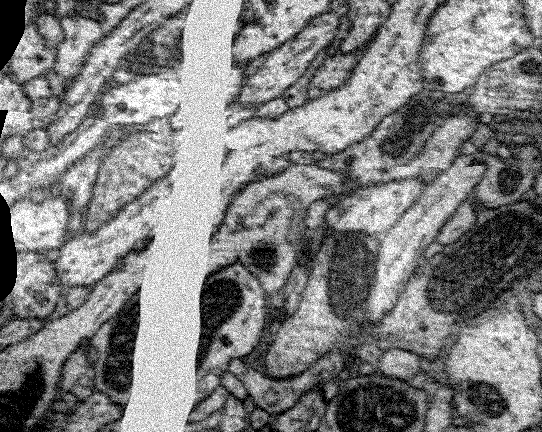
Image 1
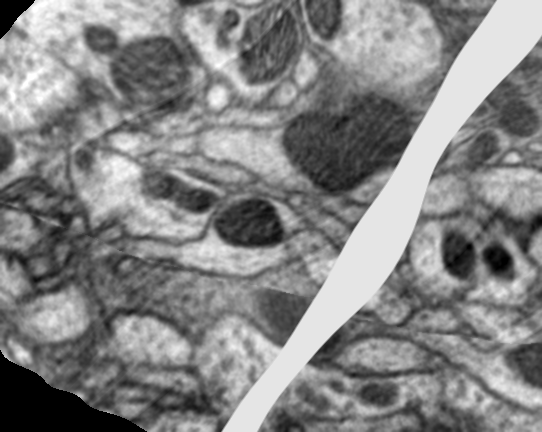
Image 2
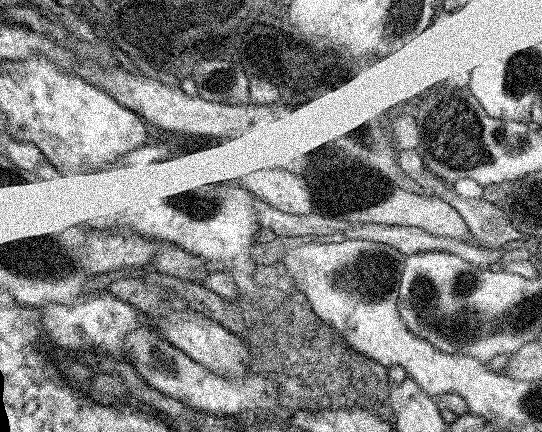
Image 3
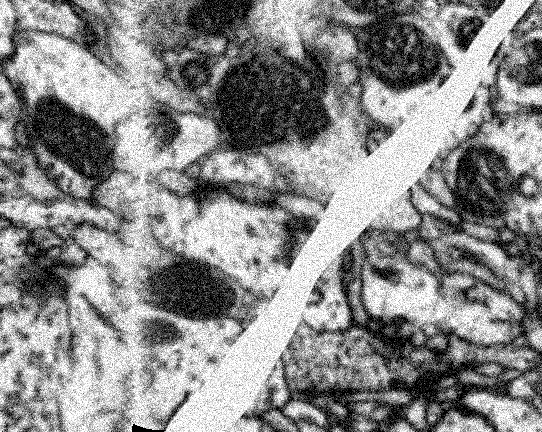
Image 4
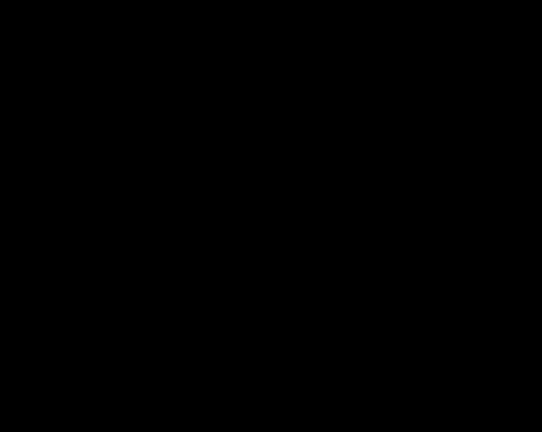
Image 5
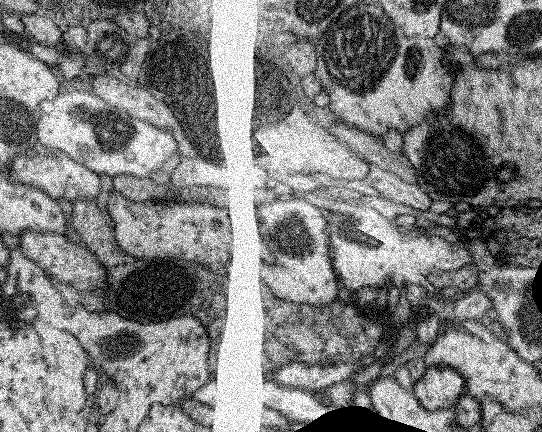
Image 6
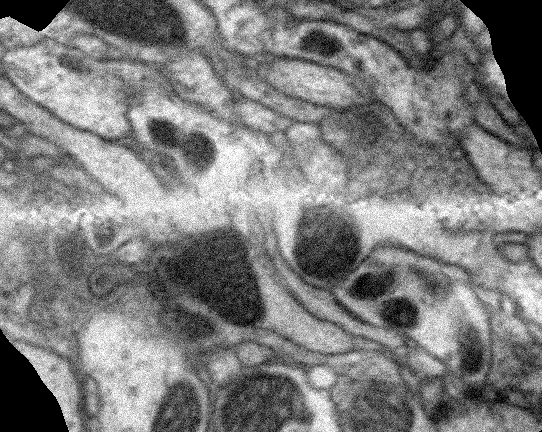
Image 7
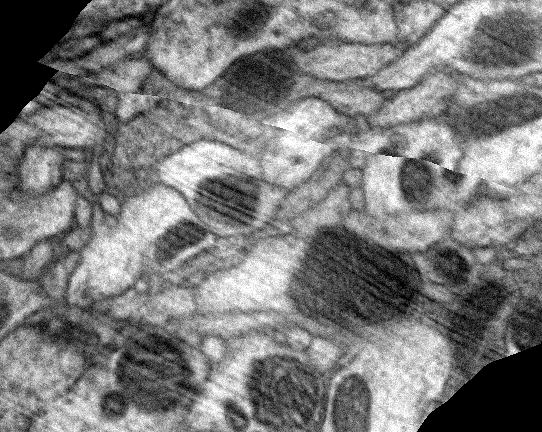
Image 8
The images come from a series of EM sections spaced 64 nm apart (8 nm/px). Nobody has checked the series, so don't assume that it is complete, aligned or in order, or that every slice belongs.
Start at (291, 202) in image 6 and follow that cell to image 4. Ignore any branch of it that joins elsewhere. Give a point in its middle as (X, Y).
(334, 313)

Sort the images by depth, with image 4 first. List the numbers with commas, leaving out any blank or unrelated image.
4, 6, 8, 2, 7, 3, 1

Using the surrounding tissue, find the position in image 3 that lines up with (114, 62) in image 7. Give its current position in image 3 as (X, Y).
(54, 165)

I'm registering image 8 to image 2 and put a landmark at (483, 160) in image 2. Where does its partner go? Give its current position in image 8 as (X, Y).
(458, 257)

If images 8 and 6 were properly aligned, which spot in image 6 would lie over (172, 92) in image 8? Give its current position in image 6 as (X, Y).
(215, 332)

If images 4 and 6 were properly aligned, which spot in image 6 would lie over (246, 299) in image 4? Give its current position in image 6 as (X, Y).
(206, 288)

